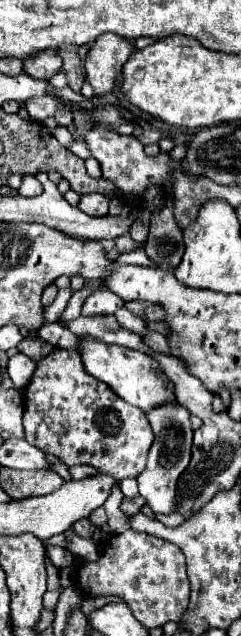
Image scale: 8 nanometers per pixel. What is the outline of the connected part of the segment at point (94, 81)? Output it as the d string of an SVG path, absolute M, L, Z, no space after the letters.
M101 35L89 49L85 59L87 81L95 89L95 95L105 95L115 87L121 69L129 55L135 51L133 41L125 41L117 35Z

